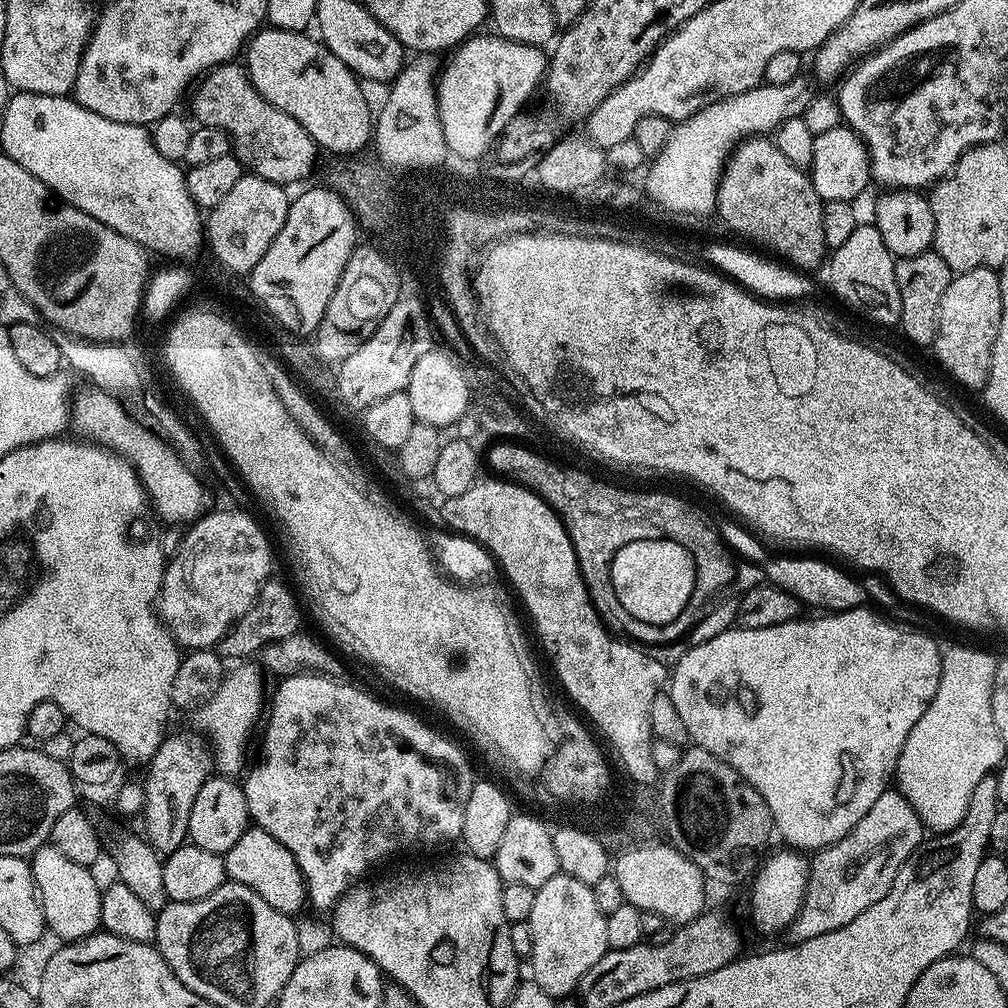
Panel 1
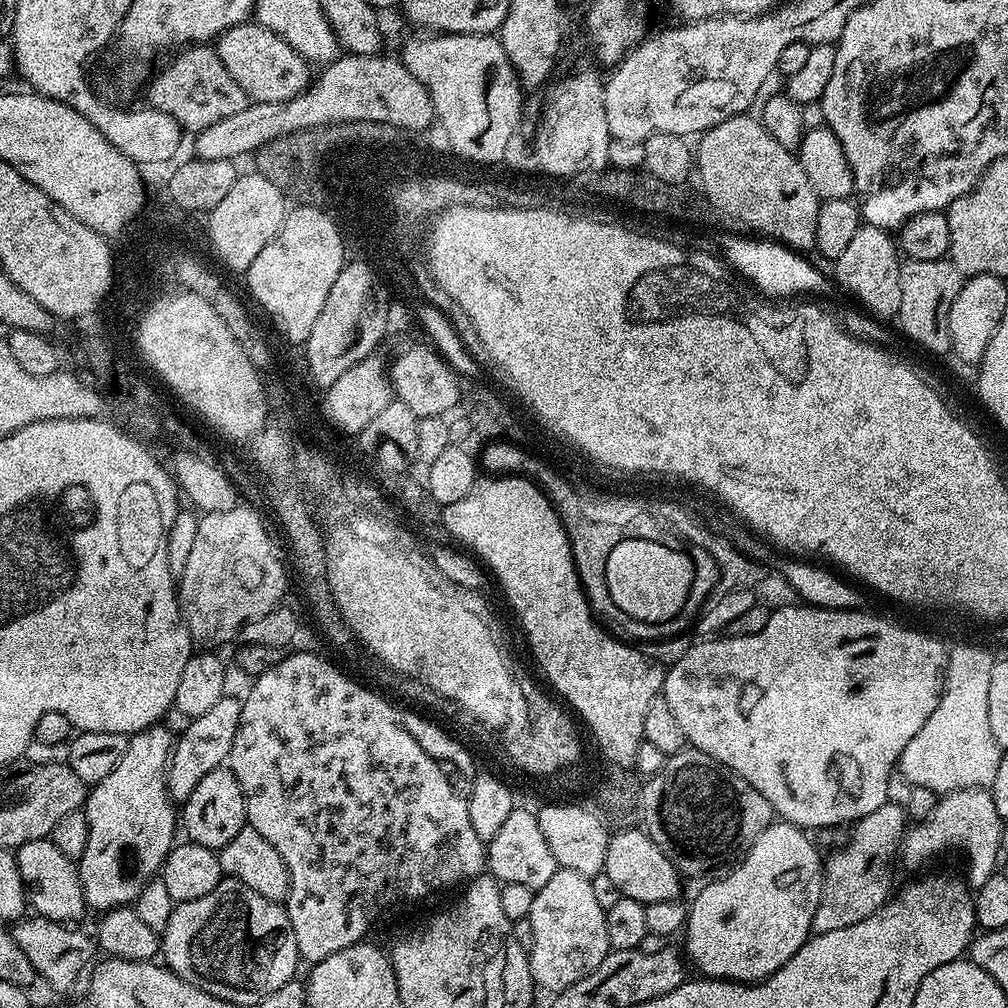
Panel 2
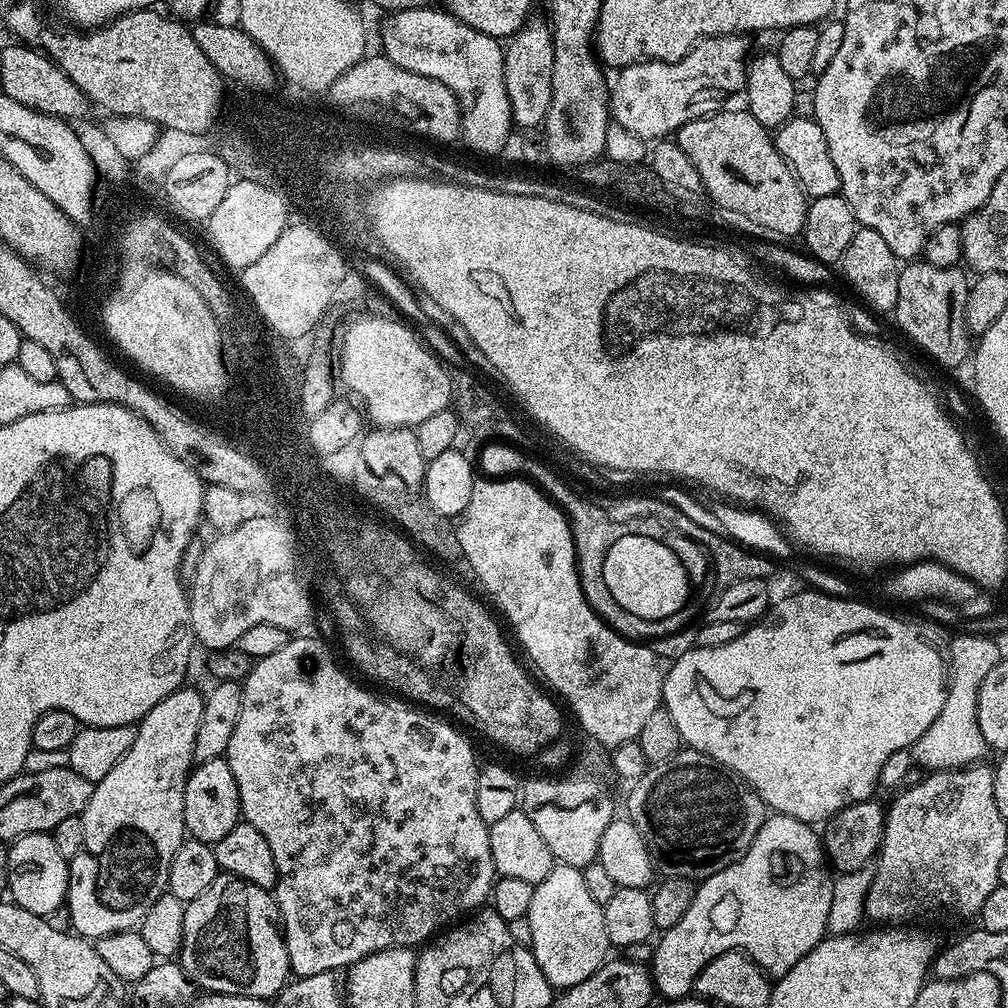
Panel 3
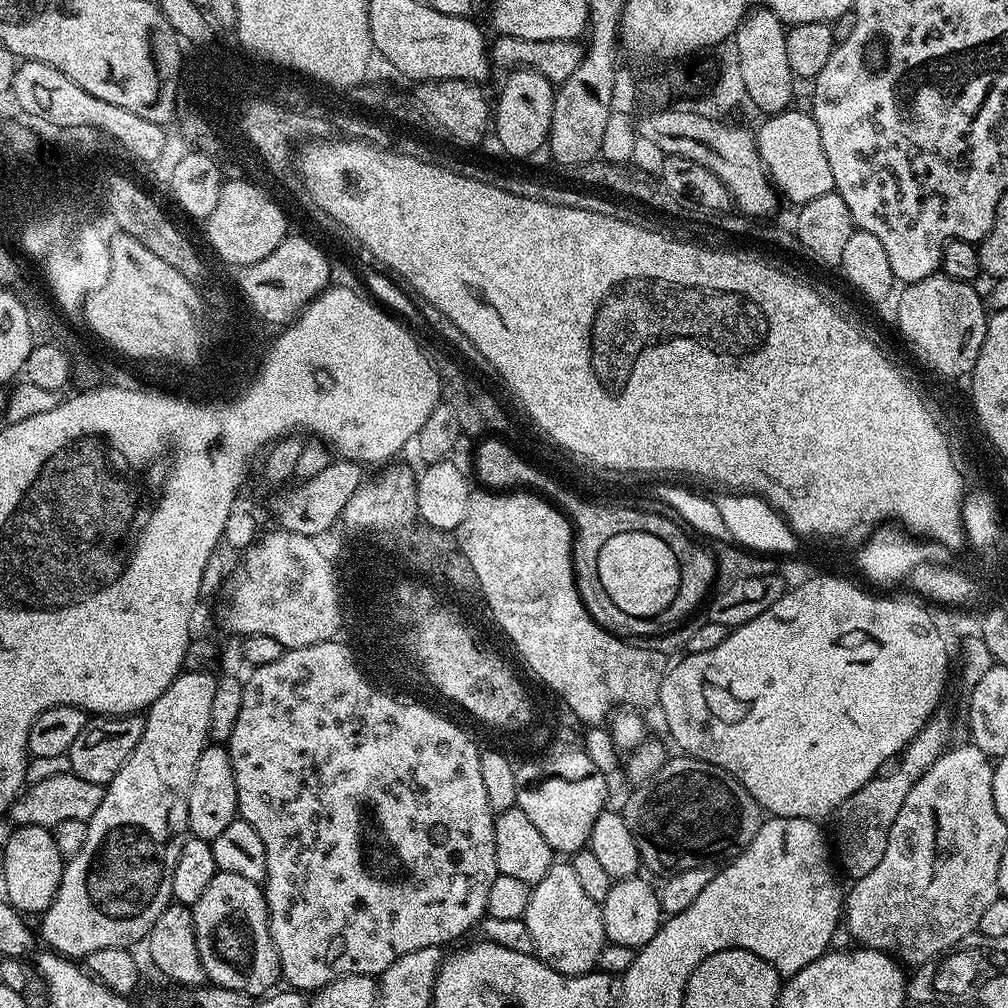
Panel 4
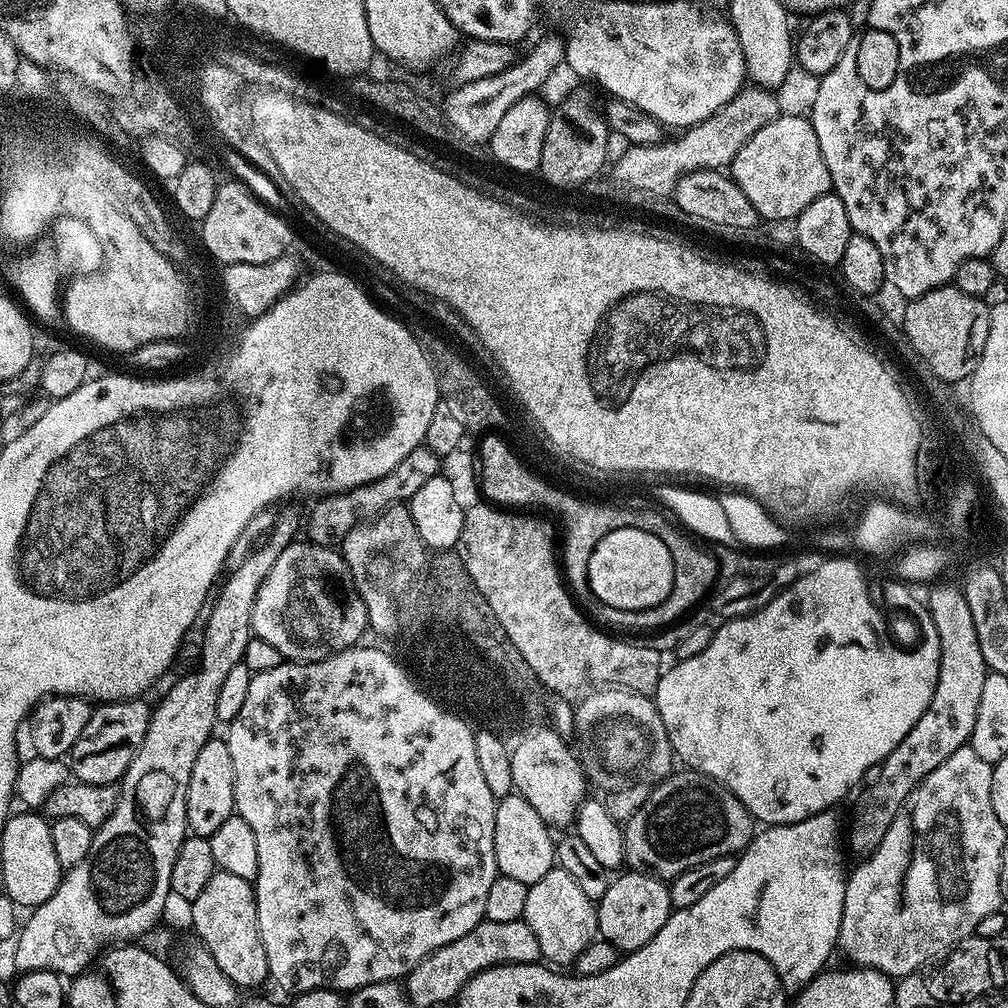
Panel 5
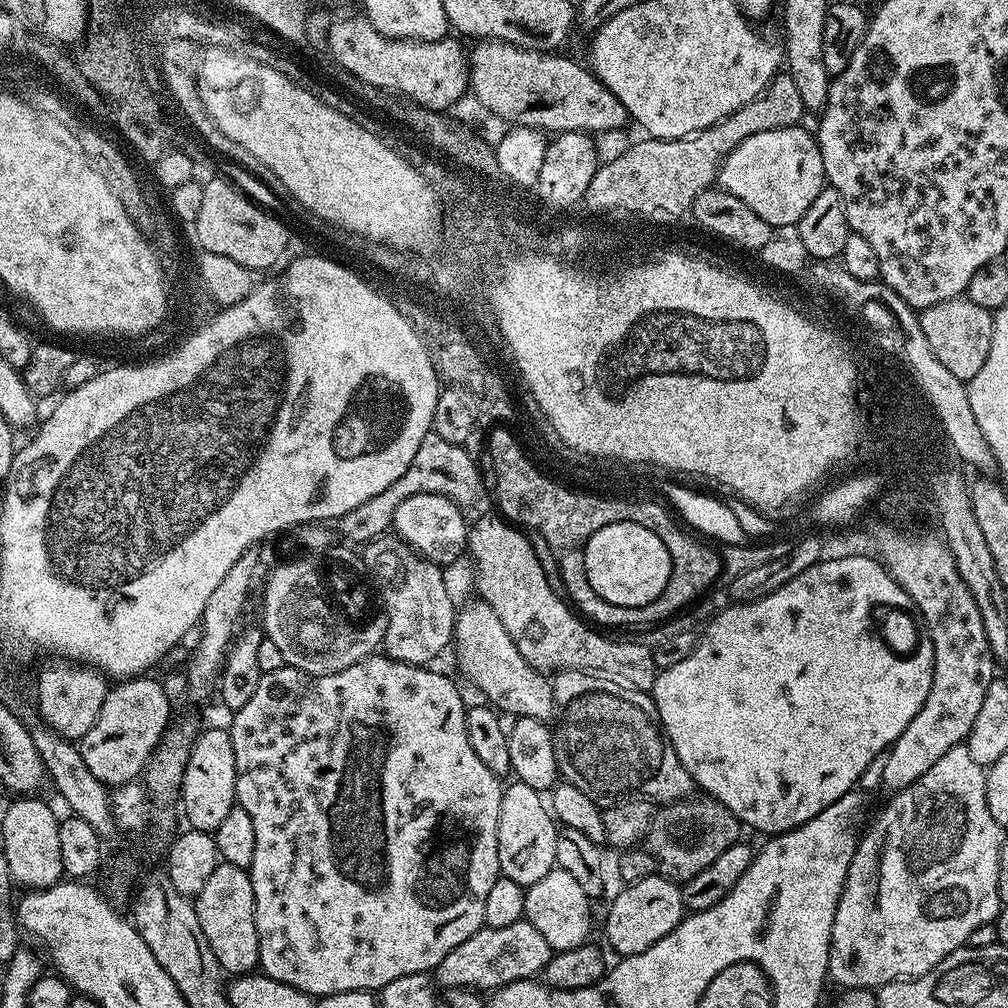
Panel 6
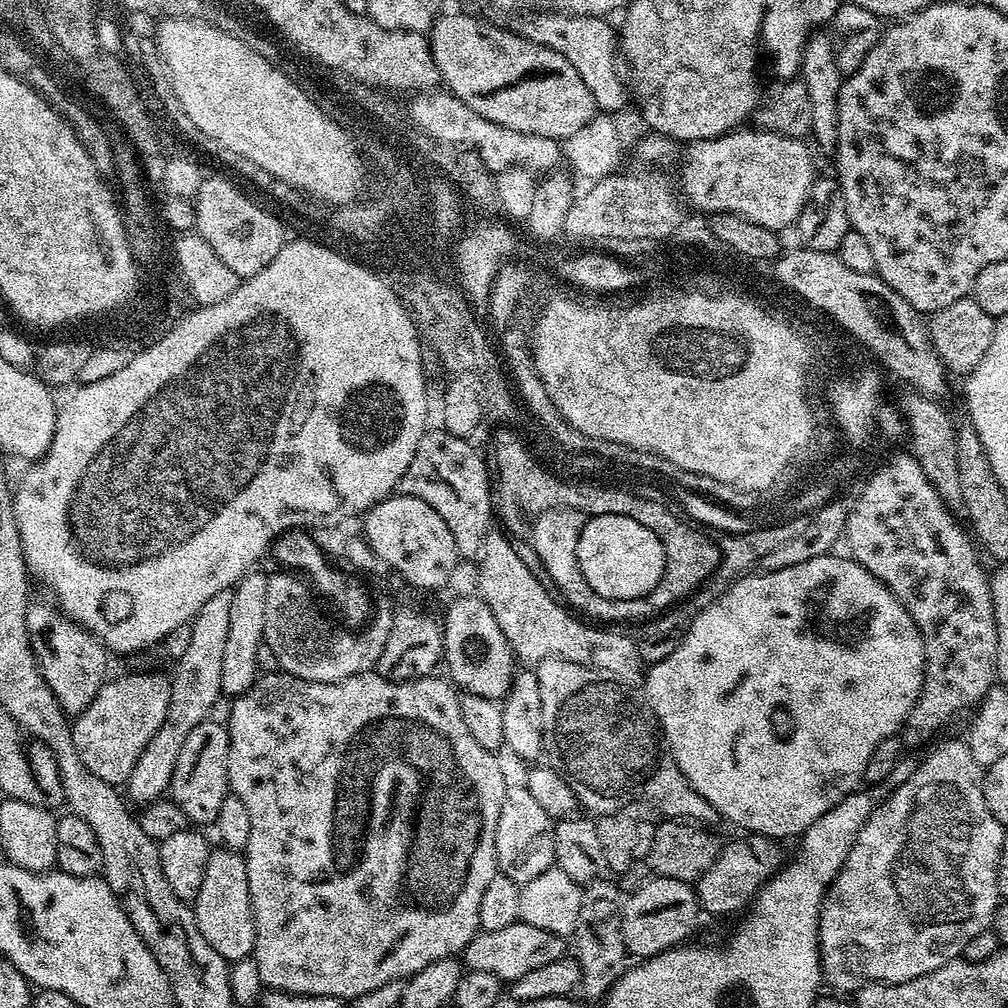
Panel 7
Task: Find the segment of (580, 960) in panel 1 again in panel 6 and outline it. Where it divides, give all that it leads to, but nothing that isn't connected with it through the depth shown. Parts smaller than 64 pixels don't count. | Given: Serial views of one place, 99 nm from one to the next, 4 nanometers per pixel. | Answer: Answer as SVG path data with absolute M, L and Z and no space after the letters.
M552 868L546 878L538 878L538 882L527 885L524 897L524 919L542 933L542 938L546 938L553 952L574 950L574 946L589 943L593 901L586 894L586 890L578 886L578 881L571 874L566 874L566 870Z

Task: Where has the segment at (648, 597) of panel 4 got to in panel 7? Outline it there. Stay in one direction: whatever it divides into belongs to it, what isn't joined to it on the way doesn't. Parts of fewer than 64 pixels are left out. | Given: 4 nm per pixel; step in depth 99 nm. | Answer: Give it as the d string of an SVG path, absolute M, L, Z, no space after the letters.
M602 512L599 514L592 514L587 517L582 526L582 534L578 538L578 566L582 570L584 580L590 582L590 586L594 590L598 590L598 594L602 594L602 598L610 599L636 599L639 596L644 596L648 592L652 592L659 584L659 580L663 576L665 564L665 554L662 542L651 533L646 526L642 526L641 522L634 522L634 518L626 518L623 512Z

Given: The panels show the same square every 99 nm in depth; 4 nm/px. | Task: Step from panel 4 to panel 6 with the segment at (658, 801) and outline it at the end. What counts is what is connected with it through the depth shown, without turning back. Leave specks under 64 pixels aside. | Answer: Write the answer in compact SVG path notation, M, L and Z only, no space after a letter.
M707 794L677 800L675 804L665 804L655 809L650 830L638 850L625 855L628 857L624 864L628 868L640 868L640 876L664 876L667 880L683 882L694 878L698 870L706 870L706 866L710 866L710 862L714 862L722 850L730 850L730 846L741 839L740 831L742 825L735 814Z

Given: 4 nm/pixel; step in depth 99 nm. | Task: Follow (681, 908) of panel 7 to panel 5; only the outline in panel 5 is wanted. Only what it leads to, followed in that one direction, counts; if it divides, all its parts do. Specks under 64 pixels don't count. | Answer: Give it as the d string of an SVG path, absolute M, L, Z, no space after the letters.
M624 870L611 881L596 904L596 917L600 927L599 939L610 942L627 954L646 946L673 914L672 899L668 893L668 884L661 877L648 876L645 872Z

